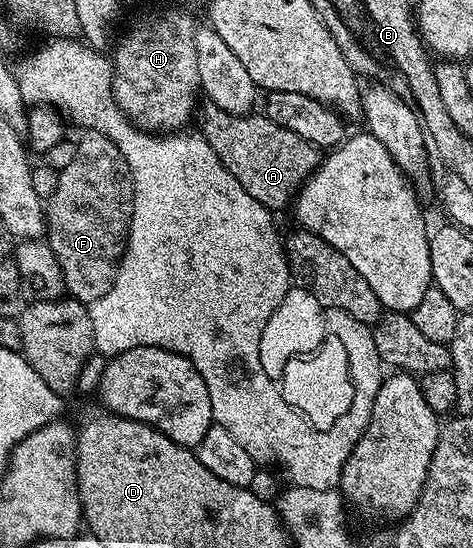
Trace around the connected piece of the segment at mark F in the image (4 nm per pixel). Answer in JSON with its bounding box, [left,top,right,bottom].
[45,129,134,305]

